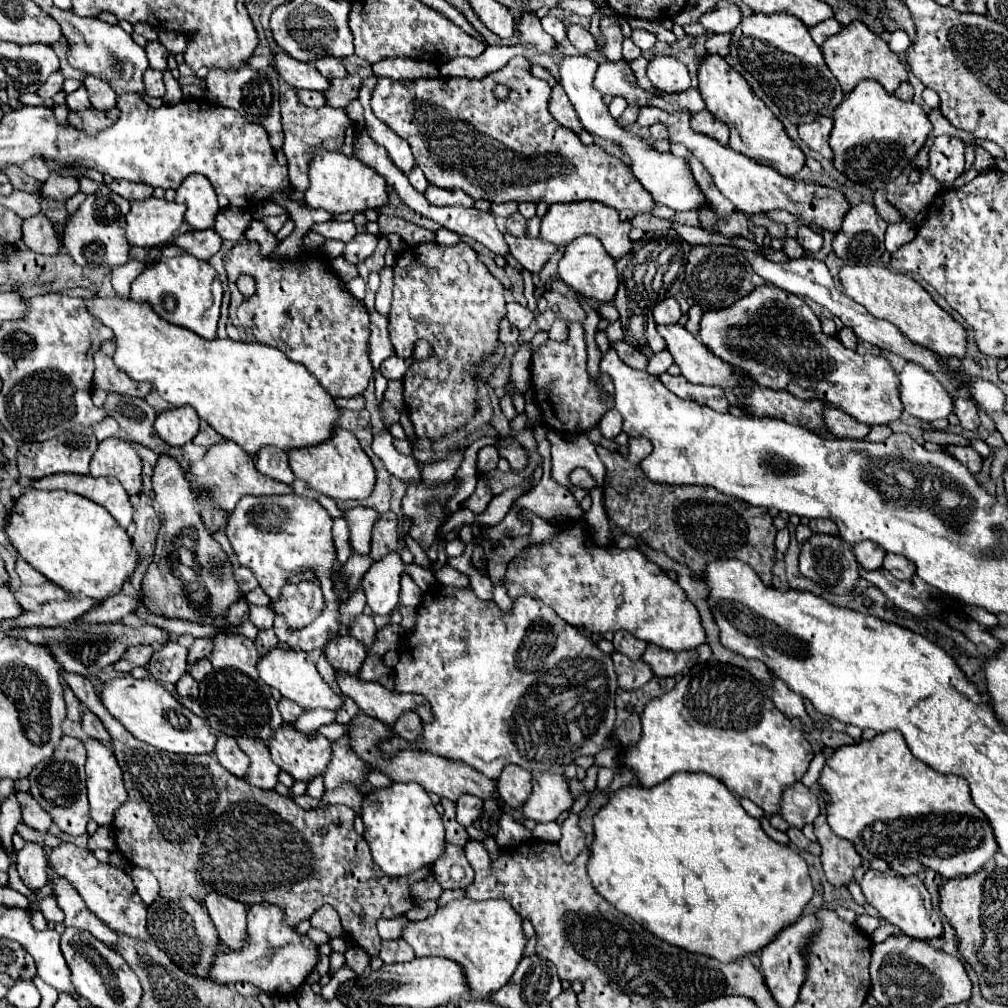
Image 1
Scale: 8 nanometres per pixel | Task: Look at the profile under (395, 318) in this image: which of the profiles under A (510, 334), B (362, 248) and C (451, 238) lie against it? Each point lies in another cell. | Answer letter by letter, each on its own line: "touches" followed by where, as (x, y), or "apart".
A: touches (497, 328)
B: apart
C: touches (448, 245)

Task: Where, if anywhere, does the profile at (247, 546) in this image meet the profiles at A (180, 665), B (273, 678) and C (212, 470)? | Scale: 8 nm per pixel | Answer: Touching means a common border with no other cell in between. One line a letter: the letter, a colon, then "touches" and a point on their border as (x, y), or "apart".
A: apart
B: touches (299, 649)
C: touches (257, 496)

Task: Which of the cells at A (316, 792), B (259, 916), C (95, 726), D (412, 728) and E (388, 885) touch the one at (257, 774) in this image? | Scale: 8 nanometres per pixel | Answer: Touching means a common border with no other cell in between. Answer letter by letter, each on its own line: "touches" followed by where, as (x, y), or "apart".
A: apart
B: apart
C: apart
D: apart
E: touches (256, 785)

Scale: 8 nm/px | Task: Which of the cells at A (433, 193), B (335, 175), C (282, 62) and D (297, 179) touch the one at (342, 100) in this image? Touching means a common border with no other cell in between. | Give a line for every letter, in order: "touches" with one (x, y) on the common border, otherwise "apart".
A: apart
B: apart
C: touches (330, 86)
D: touches (335, 106)

